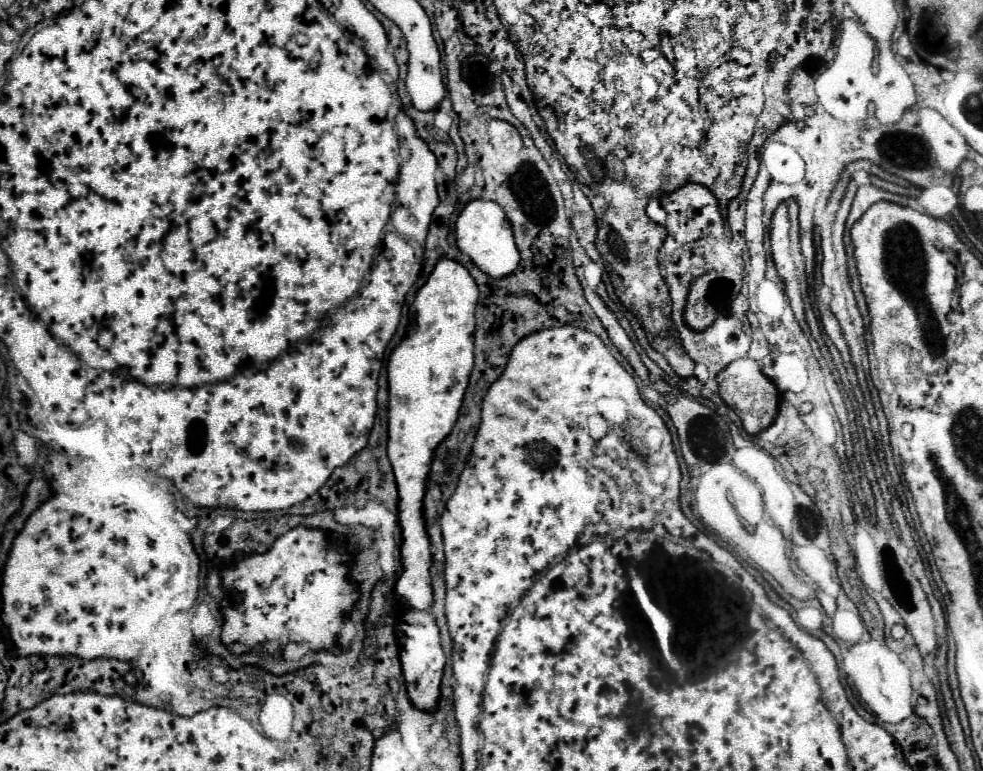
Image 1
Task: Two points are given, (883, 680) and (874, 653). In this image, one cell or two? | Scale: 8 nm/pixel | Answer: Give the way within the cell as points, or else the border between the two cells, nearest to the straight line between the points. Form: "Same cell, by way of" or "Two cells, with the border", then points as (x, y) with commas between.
Same cell, by way of (886, 665)

